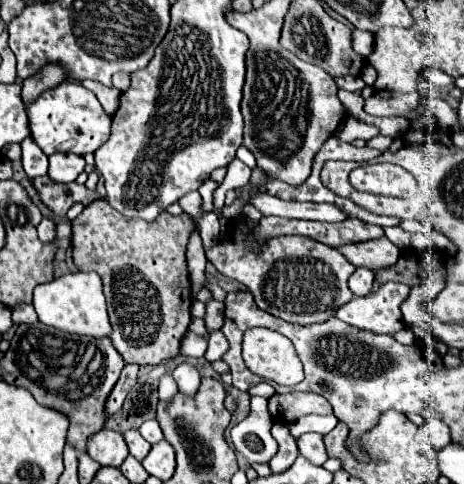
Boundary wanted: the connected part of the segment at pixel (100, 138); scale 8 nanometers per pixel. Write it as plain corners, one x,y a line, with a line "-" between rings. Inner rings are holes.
60,83
54,89
46,89
40,99
32,101
26,107
26,115
30,121
30,137
34,143
46,153
76,153
86,155
94,153
102,147
110,137
112,119
100,107
100,101
92,91
82,87
80,83

